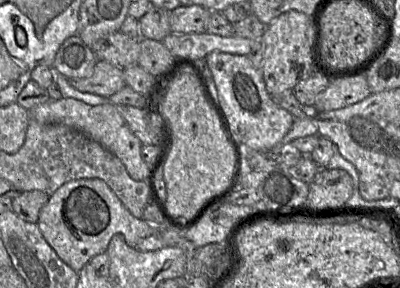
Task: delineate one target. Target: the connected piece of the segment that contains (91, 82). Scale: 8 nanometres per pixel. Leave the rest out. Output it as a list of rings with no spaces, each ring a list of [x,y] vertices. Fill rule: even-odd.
[[[98,60],[91,76],[69,80],[78,91],[110,98],[126,84],[124,70],[102,60]]]

